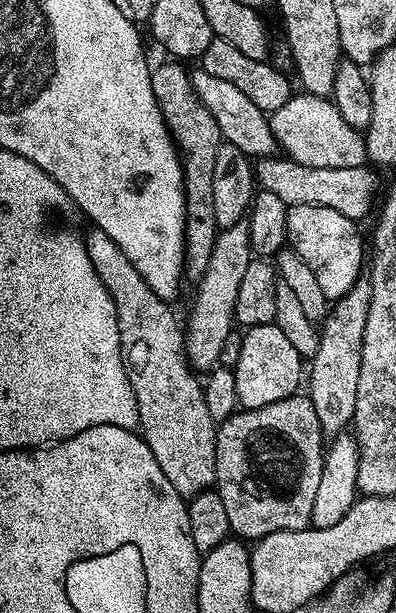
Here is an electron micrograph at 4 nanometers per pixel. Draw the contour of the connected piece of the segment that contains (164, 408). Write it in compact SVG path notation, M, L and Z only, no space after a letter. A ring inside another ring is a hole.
M89 230L84 240L86 250L92 259L92 267L112 295L118 309L120 327L120 347L122 355L144 359L144 371L150 369L146 363L154 361L152 353L158 353L158 385L140 383L132 385L132 395L136 395L138 408L138 429L148 443L160 471L168 478L168 483L176 487L183 499L195 497L198 493L213 490L216 485L216 423L208 415L206 391L201 380L197 381L187 360L184 349L184 329L180 317L173 313L171 302L160 299L148 283L128 263L128 255L120 251L104 231Z

